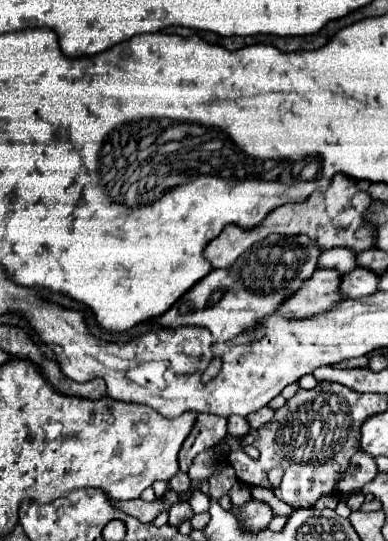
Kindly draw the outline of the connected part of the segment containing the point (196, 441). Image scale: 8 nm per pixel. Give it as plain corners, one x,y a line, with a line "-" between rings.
199,415
191,435
185,439
185,445
179,451
179,469
187,473
191,461
197,453
213,447
227,435
227,419
217,419
215,415

